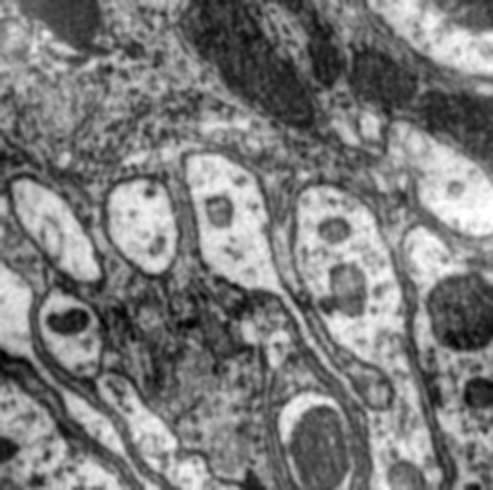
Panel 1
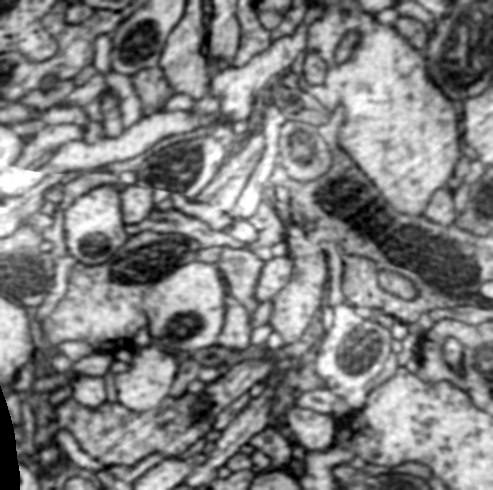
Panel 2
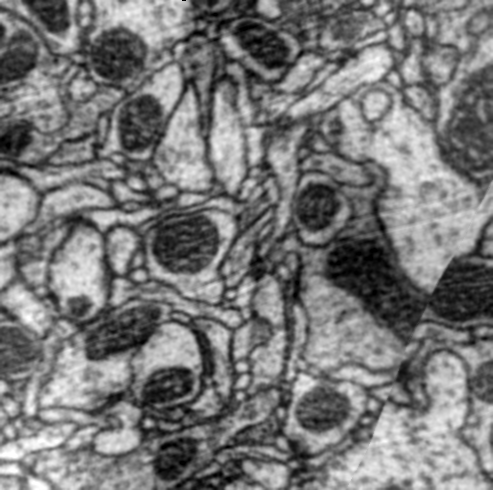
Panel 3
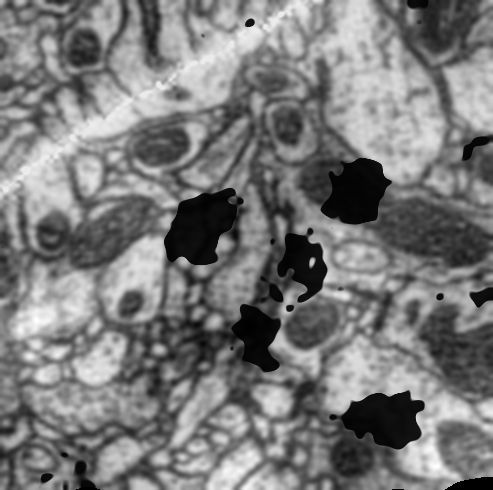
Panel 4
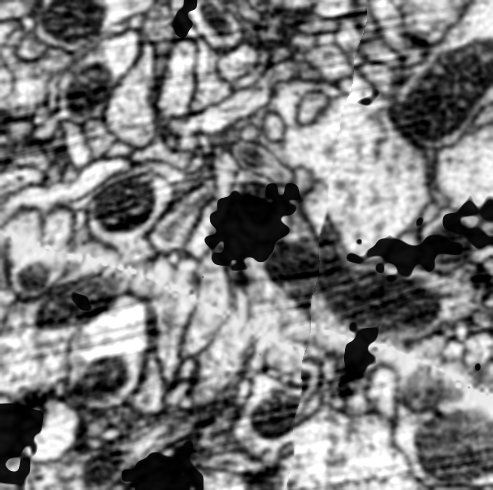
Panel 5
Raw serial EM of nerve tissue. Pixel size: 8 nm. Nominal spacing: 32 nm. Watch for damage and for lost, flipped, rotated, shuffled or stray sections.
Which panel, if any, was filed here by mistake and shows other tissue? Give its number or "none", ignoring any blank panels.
1

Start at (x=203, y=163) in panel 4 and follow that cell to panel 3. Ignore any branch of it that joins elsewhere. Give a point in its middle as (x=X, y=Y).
(x=237, y=265)

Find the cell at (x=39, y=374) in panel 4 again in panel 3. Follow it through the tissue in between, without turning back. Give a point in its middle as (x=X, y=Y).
(x=83, y=437)

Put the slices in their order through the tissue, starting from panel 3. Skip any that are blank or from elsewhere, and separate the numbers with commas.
3, 5, 2, 4

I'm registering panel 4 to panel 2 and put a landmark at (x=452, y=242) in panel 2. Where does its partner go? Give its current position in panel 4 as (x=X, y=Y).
(x=460, y=212)

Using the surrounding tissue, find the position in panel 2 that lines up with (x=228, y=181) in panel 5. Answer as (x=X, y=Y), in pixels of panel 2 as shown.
(x=275, y=135)

